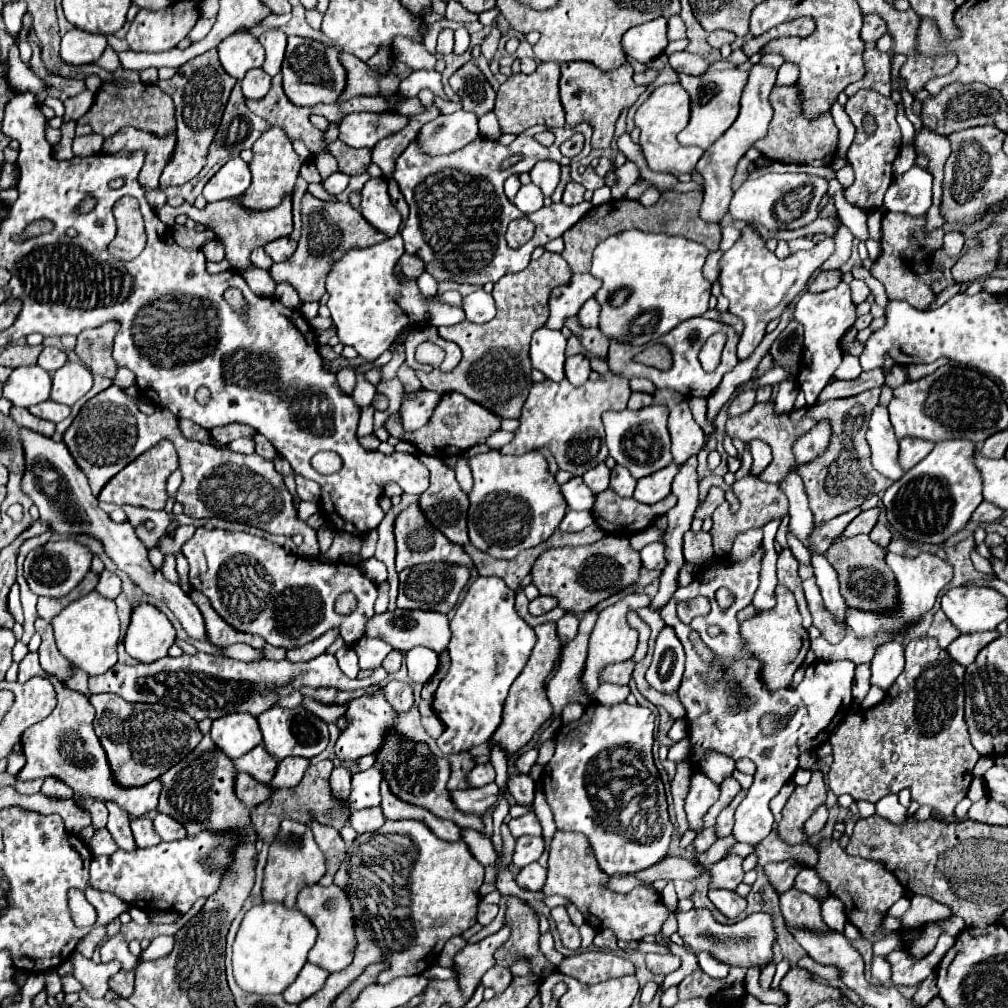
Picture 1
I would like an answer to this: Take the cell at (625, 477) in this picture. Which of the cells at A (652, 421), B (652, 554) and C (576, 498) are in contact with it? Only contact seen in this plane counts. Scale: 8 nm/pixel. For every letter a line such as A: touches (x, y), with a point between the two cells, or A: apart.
A: touches (628, 470)
B: apart
C: apart

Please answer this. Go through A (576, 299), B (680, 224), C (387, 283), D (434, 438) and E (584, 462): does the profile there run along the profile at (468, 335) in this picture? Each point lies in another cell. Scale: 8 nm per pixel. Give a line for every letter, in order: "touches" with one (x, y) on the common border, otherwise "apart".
A: touches (548, 297)
B: touches (567, 263)
C: touches (451, 324)
D: touches (475, 401)
E: touches (525, 400)

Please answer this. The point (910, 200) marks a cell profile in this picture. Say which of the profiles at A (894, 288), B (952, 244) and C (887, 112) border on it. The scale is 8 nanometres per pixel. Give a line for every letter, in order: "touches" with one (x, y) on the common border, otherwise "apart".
A: touches (905, 212)
B: apart
C: touches (886, 190)

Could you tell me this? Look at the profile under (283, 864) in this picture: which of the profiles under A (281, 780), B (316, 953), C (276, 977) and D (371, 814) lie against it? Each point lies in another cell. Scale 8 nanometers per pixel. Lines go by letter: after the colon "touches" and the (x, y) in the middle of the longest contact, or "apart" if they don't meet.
A: apart
B: touches (300, 891)
C: touches (280, 904)
D: apart

